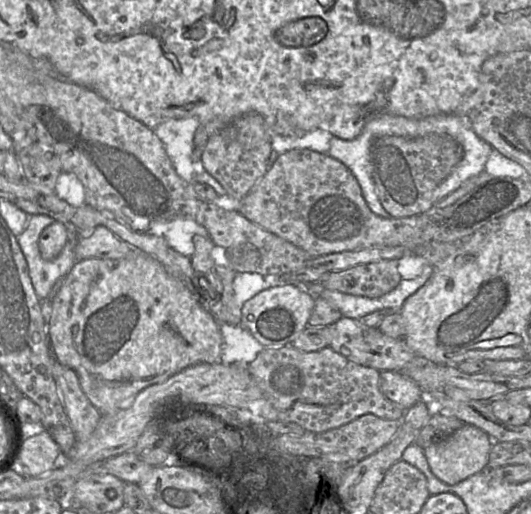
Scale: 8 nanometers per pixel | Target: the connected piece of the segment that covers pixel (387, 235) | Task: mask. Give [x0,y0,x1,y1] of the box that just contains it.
[236,148,434,257]

